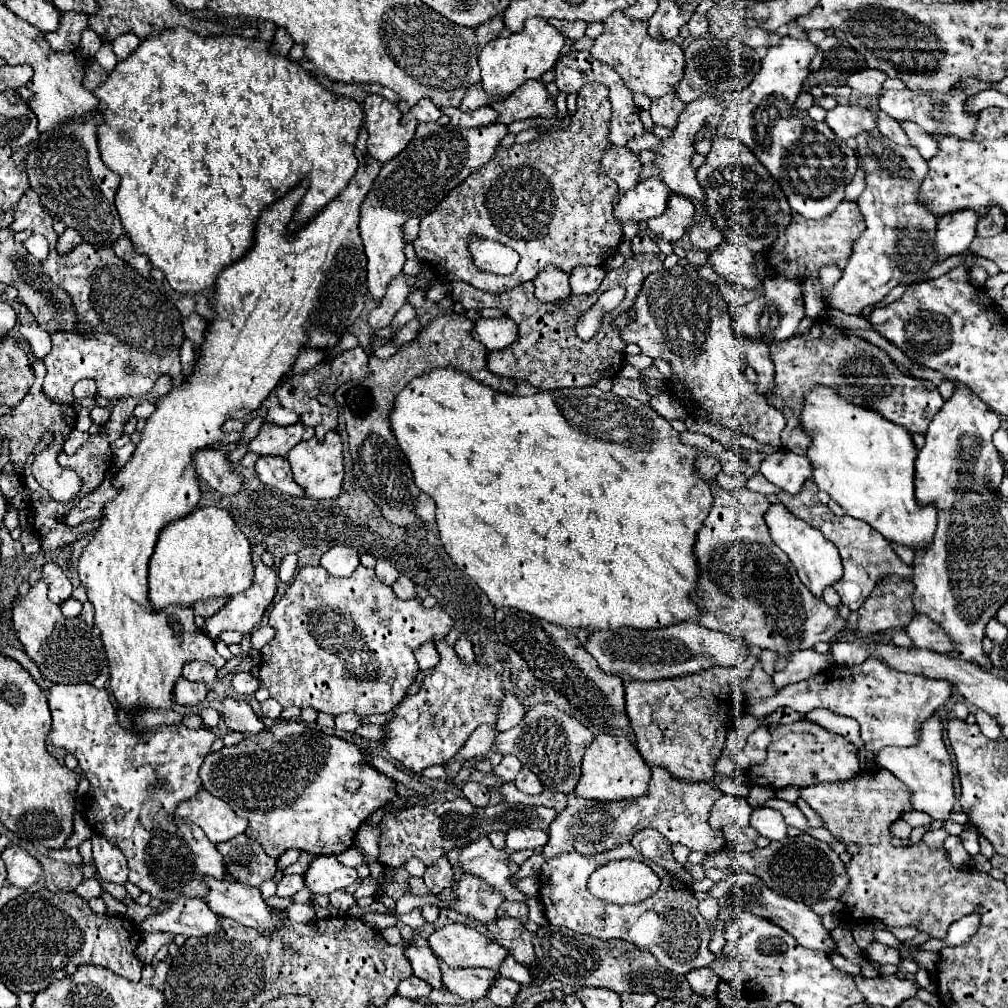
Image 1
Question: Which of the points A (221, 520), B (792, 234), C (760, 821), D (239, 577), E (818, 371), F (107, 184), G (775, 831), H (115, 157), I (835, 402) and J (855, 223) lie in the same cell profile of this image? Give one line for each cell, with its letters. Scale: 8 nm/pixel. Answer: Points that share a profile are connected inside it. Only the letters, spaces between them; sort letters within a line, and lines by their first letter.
A D
B J
C G
E
F
H
I

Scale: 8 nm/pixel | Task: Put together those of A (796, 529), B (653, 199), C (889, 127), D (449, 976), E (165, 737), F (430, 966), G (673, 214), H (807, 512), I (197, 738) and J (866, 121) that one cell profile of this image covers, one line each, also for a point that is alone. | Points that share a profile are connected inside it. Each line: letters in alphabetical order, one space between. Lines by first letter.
A
B
C
D
E I
F
G
H
J

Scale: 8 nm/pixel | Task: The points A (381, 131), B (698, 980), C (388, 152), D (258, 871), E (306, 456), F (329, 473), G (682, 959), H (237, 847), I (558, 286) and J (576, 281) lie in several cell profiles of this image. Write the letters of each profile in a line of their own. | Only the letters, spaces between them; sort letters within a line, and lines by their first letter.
A C
B
D H
E F
G
I
J

